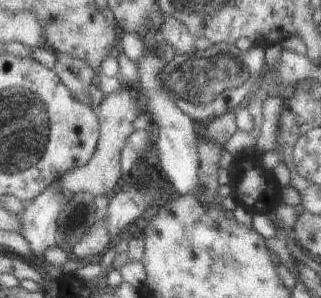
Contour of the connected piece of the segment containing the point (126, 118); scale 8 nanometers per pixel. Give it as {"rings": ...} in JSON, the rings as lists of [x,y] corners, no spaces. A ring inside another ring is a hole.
{"rings":[[[124,89],[104,97],[102,102],[96,106],[99,137],[95,151],[83,167],[72,169],[61,175],[61,182],[59,183],[61,190],[59,193],[63,194],[66,201],[77,194],[89,194],[92,198],[96,195],[110,197],[122,174],[119,167],[119,152],[125,143],[125,138],[134,131],[131,122],[143,110],[144,99],[140,97],[140,93],[128,92]]]}

